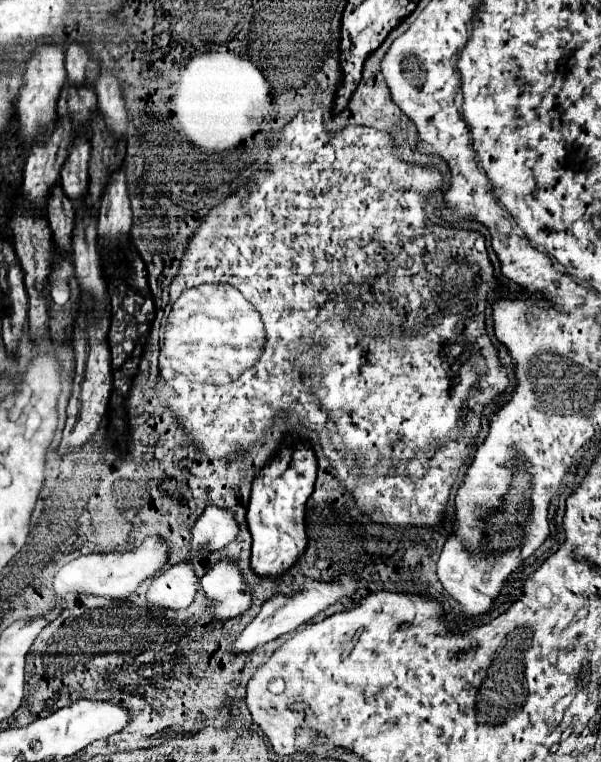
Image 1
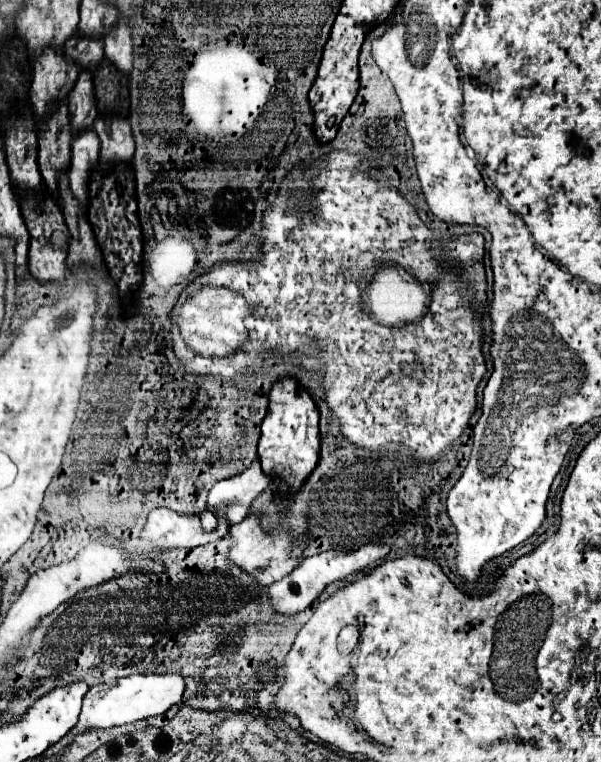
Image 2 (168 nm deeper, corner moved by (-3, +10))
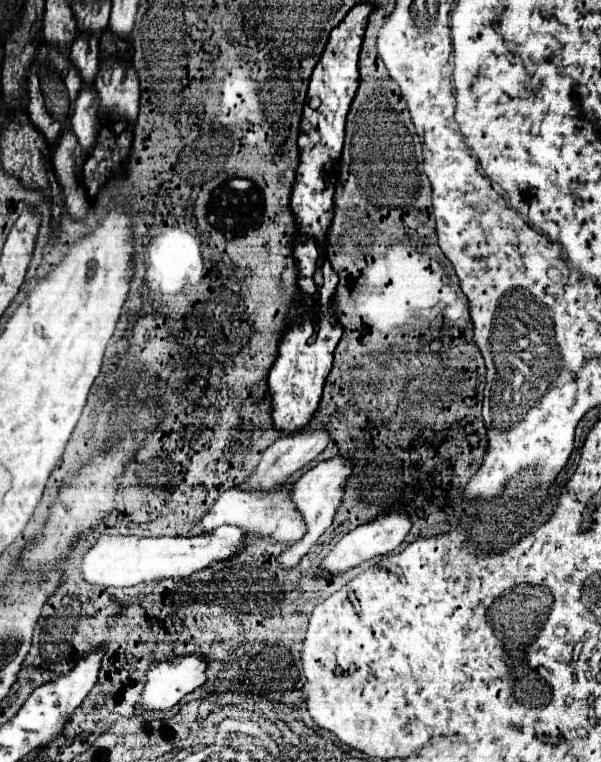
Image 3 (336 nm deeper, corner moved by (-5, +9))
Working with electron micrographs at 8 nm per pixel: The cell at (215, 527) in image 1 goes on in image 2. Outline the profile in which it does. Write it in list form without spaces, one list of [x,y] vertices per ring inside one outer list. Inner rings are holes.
[[[254,459],[254,463],[224,481],[218,481],[208,495],[208,507],[222,507],[228,515],[230,525],[240,523],[246,515],[248,509],[252,505],[252,501],[270,485],[270,477],[266,477],[266,473],[262,473],[260,461]]]

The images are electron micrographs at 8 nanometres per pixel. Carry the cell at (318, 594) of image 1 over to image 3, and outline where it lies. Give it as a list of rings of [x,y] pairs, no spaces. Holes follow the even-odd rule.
[[[388,514],[384,518],[376,518],[376,522],[368,522],[364,526],[358,526],[356,530],[352,530],[350,534],[346,534],[332,550],[326,558],[322,558],[322,562],[318,564],[316,568],[316,574],[330,574],[330,576],[336,576],[336,574],[342,574],[366,560],[372,560],[376,556],[384,556],[392,550],[396,550],[402,540],[406,538],[406,534],[410,532],[410,522],[408,518],[404,518],[402,514]]]

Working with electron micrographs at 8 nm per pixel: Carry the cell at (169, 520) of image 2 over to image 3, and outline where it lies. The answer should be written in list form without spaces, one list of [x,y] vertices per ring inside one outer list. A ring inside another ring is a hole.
[[[284,484],[282,490],[276,490],[272,494],[248,494],[248,492],[234,490],[234,488],[226,490],[224,494],[220,494],[220,498],[216,498],[216,502],[210,506],[210,510],[206,514],[202,514],[202,518],[196,522],[196,528],[202,534],[210,534],[216,528],[226,524],[226,526],[240,528],[246,536],[268,538],[272,542],[296,542],[306,534],[306,530],[304,530],[304,522],[302,522],[300,514],[290,504],[286,488],[288,488],[288,484]]]

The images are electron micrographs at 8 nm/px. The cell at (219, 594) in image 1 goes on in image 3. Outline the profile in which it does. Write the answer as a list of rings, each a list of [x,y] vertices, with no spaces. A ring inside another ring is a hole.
[[[330,458],[320,462],[316,468],[308,470],[306,474],[302,474],[302,478],[298,482],[294,482],[288,490],[288,496],[292,498],[292,504],[296,506],[296,510],[302,514],[304,524],[306,524],[306,536],[294,544],[290,544],[278,558],[278,566],[282,570],[292,570],[294,566],[298,566],[298,562],[310,552],[310,548],[316,544],[316,540],[330,528],[334,512],[340,504],[342,498],[342,490],[344,490],[344,478],[348,476],[348,462],[340,462],[340,458]]]

